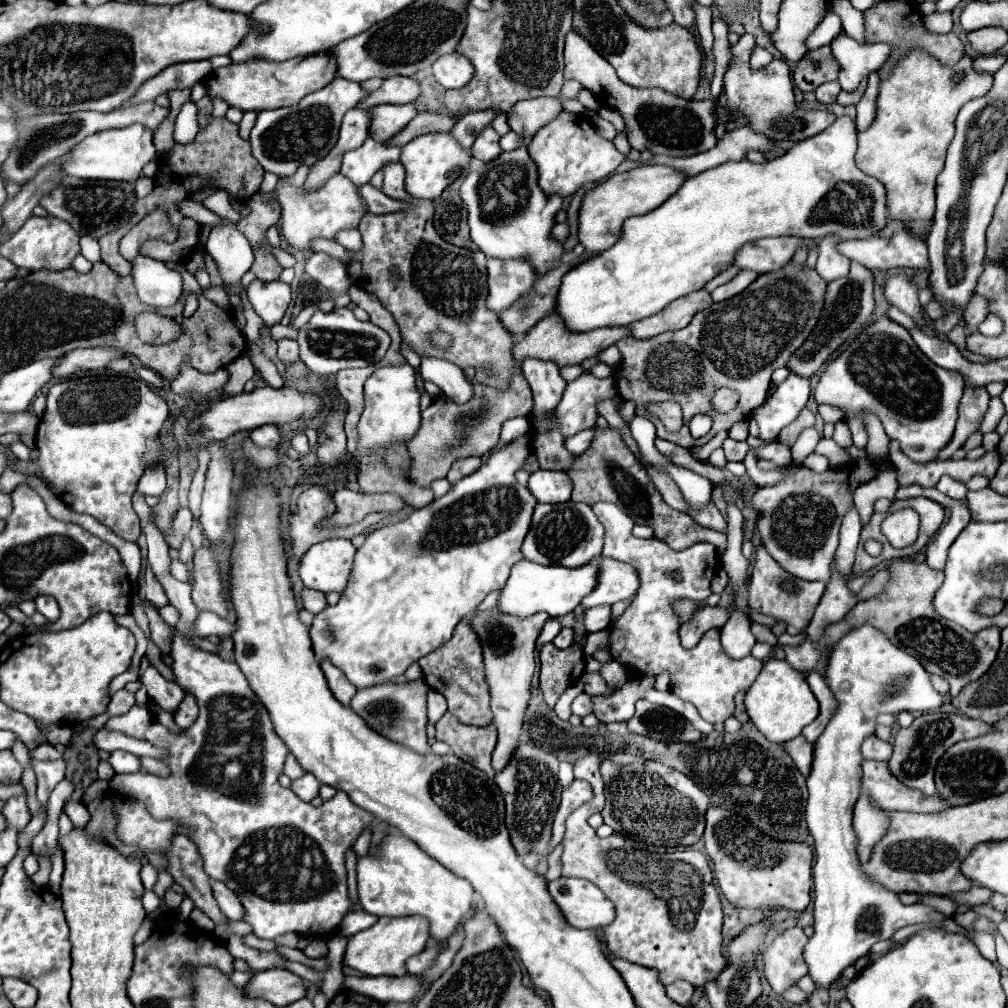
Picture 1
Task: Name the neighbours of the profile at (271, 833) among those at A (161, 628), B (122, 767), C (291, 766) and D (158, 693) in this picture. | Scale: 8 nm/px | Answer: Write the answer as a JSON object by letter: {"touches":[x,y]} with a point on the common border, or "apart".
{"A":{"touches":[170,646]},"B":{"touches":[127,773]},"C":{"touches":[283,763]},"D":{"touches":[180,686]}}

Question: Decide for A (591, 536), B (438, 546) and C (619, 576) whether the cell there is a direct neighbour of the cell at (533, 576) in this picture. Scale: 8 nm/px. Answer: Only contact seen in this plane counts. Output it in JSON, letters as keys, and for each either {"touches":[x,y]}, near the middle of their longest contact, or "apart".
{"A":{"touches":[557,565]},"B":{"touches":[509,572]},"C":{"touches":[594,584]}}

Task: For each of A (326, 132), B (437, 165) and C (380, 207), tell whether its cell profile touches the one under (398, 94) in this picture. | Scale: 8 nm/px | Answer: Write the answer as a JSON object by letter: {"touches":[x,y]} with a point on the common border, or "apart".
{"A":{"touches":[363,99]},"B":"apart","C":"apart"}

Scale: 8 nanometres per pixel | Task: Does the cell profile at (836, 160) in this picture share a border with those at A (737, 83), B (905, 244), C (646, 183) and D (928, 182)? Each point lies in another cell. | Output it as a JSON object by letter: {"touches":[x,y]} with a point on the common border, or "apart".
{"A":{"touches":[814,135]},"B":{"touches":[861,238]},"C":{"touches":[636,215]},"D":{"touches":[870,175]}}

